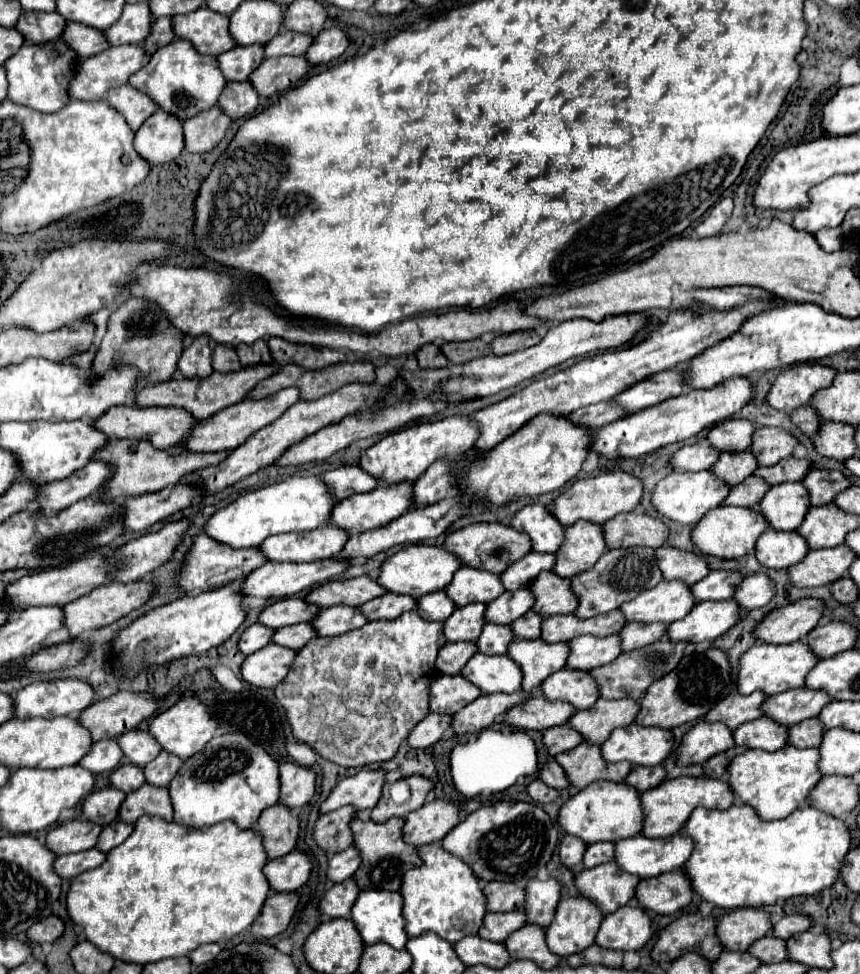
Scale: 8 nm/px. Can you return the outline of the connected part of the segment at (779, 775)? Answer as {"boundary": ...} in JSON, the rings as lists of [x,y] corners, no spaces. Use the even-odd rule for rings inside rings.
{"boundary":[[[784,746],[776,752],[766,750],[748,750],[738,754],[728,770],[728,784],[736,792],[742,804],[750,804],[764,820],[786,818],[792,814],[800,804],[806,802],[810,792],[822,778],[818,768],[820,750],[818,748],[796,748]]]}

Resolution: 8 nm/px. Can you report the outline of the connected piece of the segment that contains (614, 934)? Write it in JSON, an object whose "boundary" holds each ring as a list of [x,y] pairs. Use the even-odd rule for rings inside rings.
{"boundary":[[[622,906],[604,918],[596,934],[596,944],[612,950],[640,950],[652,934],[652,918],[644,908]]]}

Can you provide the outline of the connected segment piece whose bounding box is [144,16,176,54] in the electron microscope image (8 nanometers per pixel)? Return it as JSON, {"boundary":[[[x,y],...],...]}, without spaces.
{"boundary":[[[164,16],[154,22],[154,30],[152,30],[150,38],[146,38],[144,48],[148,50],[148,54],[152,54],[152,52],[164,48],[166,44],[174,42],[174,38],[176,38],[176,34],[172,30],[172,16]]]}

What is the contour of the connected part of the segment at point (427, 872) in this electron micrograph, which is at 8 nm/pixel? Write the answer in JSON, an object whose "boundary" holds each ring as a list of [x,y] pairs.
{"boundary":[[[440,842],[426,844],[420,848],[422,866],[412,868],[404,874],[402,896],[404,896],[404,916],[408,936],[418,936],[422,932],[434,932],[440,938],[456,944],[464,936],[478,934],[486,910],[486,896],[482,892],[480,880],[474,870],[462,862],[458,856],[446,852]]]}

